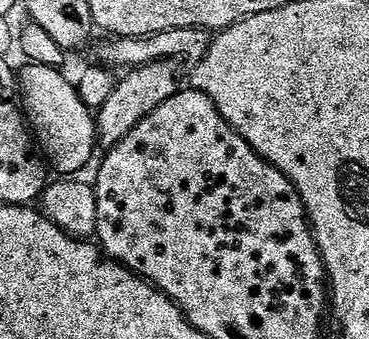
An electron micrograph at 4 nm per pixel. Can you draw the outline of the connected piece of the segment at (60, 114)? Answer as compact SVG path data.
M26 62L23 65L22 69L20 67L17 69L16 79L18 81L18 98L24 113L24 119L32 129L33 135L40 145L40 152L44 157L45 163L53 171L55 168L56 171L62 172L58 174L63 177L73 177L78 174L81 168L89 166L90 159L94 156L94 148L97 149L99 147L98 125L92 115L92 110L81 100L77 87L72 83L72 80L70 82L69 78L65 76L65 71L49 68L43 64Z

